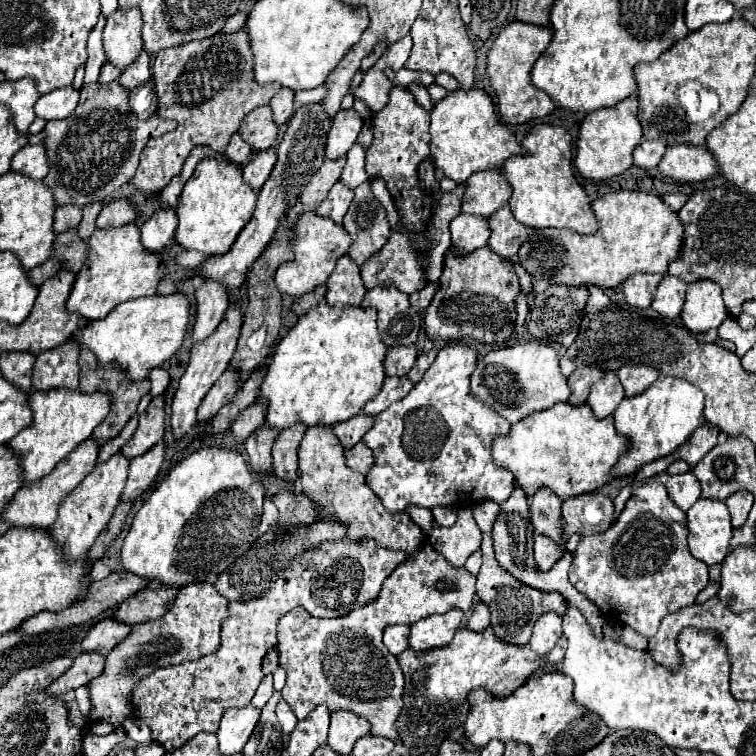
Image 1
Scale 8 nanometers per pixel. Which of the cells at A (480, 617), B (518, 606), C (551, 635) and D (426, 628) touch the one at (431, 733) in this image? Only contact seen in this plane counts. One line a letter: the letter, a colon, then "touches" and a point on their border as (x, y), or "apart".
A: touches (477, 631)
B: touches (503, 639)
C: touches (545, 653)
D: touches (435, 647)

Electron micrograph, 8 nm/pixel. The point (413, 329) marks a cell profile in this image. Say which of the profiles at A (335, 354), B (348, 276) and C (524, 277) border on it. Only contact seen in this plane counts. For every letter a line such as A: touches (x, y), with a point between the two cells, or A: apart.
A: touches (376, 324)
B: touches (363, 297)
C: apart

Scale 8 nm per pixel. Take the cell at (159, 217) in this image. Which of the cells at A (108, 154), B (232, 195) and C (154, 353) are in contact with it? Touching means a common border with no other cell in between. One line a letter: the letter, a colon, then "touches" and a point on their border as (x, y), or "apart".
A: apart
B: touches (177, 222)
C: apart

